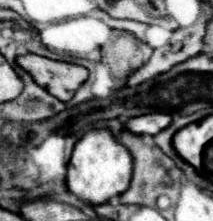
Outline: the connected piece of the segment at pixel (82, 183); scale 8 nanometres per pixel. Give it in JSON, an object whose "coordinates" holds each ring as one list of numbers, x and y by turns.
{"coordinates":[[90,129,74,145,72,159,68,163,68,175,66,175,68,189,90,205,106,203,128,189,132,179,132,161,134,159,130,151,112,135,110,129]]}

